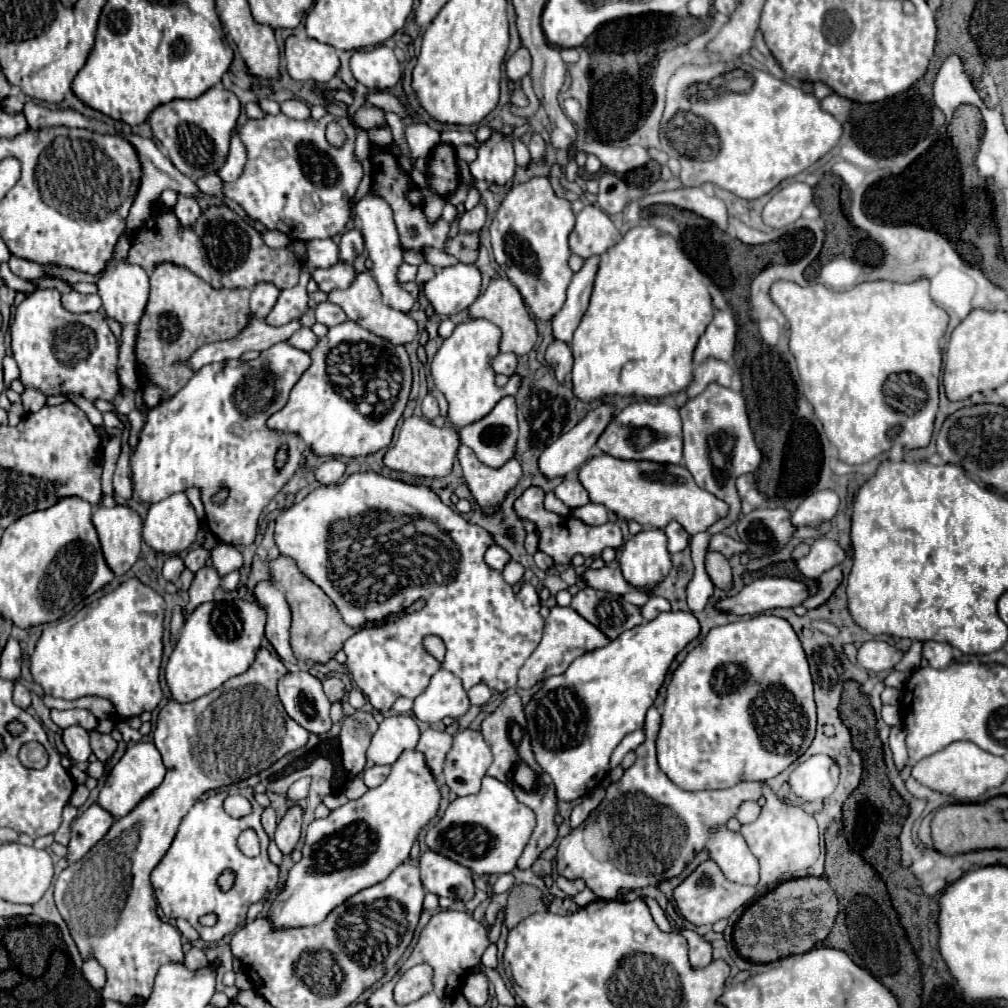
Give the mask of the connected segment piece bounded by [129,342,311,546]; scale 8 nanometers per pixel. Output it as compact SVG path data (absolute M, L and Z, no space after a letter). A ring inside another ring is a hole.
M289 342L275 344L261 352L257 360L241 362L241 360L225 360L225 364L207 364L201 368L173 398L163 400L157 408L147 412L145 426L139 432L139 442L131 452L131 482L133 490L147 504L159 502L171 494L187 492L189 488L201 490L201 500L205 506L207 526L219 538L219 542L233 546L249 546L255 542L257 520L263 508L277 496L277 492L291 480L301 462L299 438L293 434L273 432L265 428L265 420L281 410L287 402L291 388L297 384L301 374L309 368L311 356ZM287 444L287 462L283 470L275 468L275 458L281 446ZM221 486L229 488L229 500L221 506L213 504L211 496Z

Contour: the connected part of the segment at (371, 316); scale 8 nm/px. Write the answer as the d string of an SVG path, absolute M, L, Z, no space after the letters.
M369 270L361 272L357 276L357 280L349 288L329 292L329 302L341 306L349 320L353 320L353 322L361 324L365 330L389 340L393 346L405 346L405 344L413 342L417 332L419 332L417 322L409 314L383 304L383 294L381 294L381 290L379 290L379 286L377 286L377 282L375 282L375 278L373 278L373 274Z

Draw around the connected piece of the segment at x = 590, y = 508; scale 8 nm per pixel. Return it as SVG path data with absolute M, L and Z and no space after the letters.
M589 502L589 504L585 504L585 506L573 508L573 510L571 510L571 516L583 520L585 524L599 526L599 524L605 524L605 522L607 522L607 508L605 508L603 504Z

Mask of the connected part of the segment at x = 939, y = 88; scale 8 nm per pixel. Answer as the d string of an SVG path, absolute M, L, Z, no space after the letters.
M957 54L949 56L937 72L933 84L933 100L945 112L947 122L961 104L984 104Z

